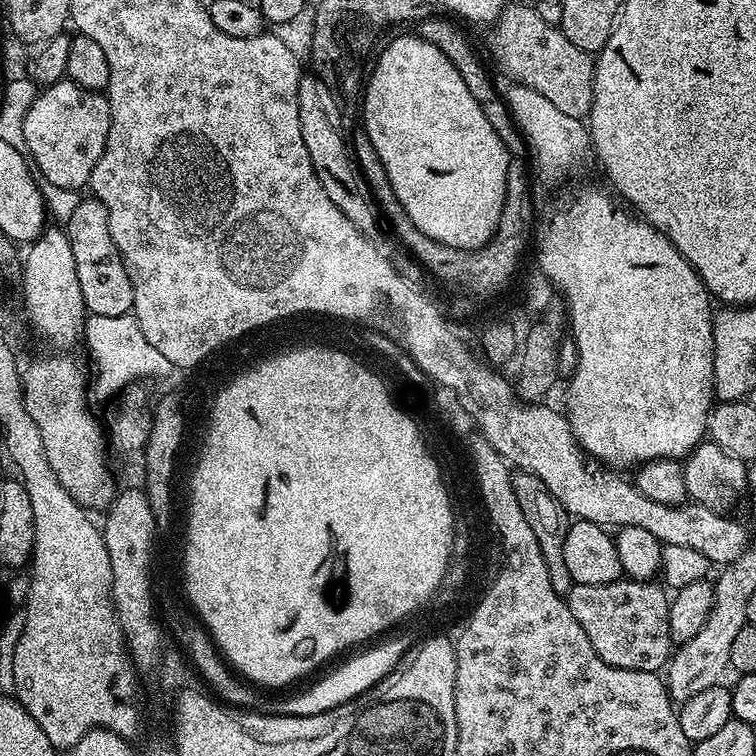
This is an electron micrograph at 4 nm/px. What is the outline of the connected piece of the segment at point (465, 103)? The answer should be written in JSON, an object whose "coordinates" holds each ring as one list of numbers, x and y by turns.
{"coordinates":[[418,34,393,36,387,44,379,49,378,55,367,73,366,83,362,89,362,120,363,116,362,130,369,136,370,142,373,143,374,149,378,152,382,165,386,168,386,174,389,175,390,186,394,188,398,202,405,208,405,212,414,222,414,226,424,236,429,236,438,243,454,248,475,249,487,244,488,240,495,234,496,227,499,226,500,215,503,210,509,162,508,151,502,138,498,138,494,126,490,126,490,118,486,118,482,106,476,101,474,94,470,94,470,86,466,86,466,82,462,82,462,74,458,74,454,62,450,62,450,58,446,58,446,54,442,54,442,50,438,46,426,42]]}

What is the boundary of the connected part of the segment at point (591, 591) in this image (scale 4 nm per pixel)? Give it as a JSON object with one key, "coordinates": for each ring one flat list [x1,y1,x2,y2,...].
{"coordinates":[[627,578,605,584,573,583,566,599,570,614,586,630,586,638,590,638,590,646,594,646,602,662,622,670,655,673,668,664,674,652,668,621,670,596,659,583]]}

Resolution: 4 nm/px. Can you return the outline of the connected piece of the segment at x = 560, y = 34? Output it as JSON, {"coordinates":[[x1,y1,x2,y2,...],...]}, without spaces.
{"coordinates":[[509,3,501,10,495,24,491,25,490,32,492,37,489,38,488,44,492,47,492,56,500,63,501,70,512,76,508,78,515,83,530,86,530,90,538,90,538,94,542,94,542,98,547,98,553,106,558,106,562,114,570,114,577,118,587,117,594,98,596,65,593,57,574,46,574,42,566,38,566,34,559,26,543,20,542,14,538,14,531,3]]}

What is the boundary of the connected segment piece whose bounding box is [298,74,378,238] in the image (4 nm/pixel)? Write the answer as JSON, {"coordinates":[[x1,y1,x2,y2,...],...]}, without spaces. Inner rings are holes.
{"coordinates":[[304,74,298,86,298,122,302,122,302,143,306,145,306,154,310,154,310,162,314,166,314,174,318,174,318,182,322,182,322,190,359,232,365,236,375,237,378,209,373,200,371,190,364,181,360,167,353,156,349,141,344,141,340,133,340,112,336,108,336,97,326,81,315,74]]}

